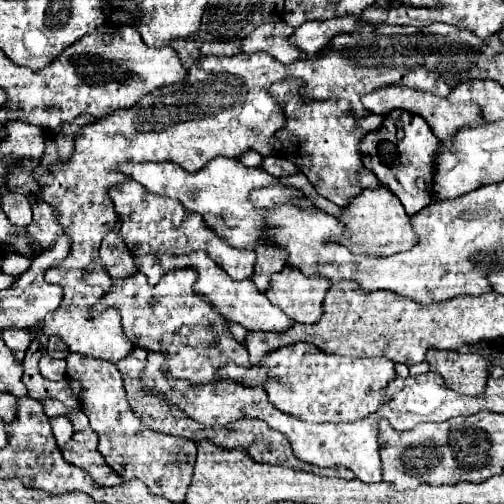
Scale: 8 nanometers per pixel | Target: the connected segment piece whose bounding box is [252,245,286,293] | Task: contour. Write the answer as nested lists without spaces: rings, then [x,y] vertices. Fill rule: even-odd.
[[[260,245],[256,249],[256,255],[258,255],[258,261],[256,261],[252,281],[258,287],[258,291],[264,293],[268,289],[268,285],[270,285],[270,275],[280,271],[286,265],[286,253],[282,249]]]

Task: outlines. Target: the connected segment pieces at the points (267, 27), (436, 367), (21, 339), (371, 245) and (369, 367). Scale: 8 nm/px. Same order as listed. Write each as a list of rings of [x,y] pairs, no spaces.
[[[284,21],[280,23],[264,23],[258,25],[248,37],[242,39],[242,53],[254,53],[254,51],[266,51],[272,57],[276,57],[282,63],[292,63],[296,57],[306,57],[298,49],[292,49],[288,45],[288,35],[292,35],[292,27],[288,27]]]
[[[430,349],[426,353],[430,371],[444,377],[444,383],[462,395],[480,395],[490,377],[490,359],[478,353]]]
[[[4,329],[2,331],[2,339],[4,339],[4,343],[12,349],[12,353],[14,353],[14,359],[18,361],[18,363],[22,363],[24,361],[24,353],[26,353],[26,349],[28,349],[28,345],[32,343],[32,335],[28,333],[28,331],[18,331],[18,329]]]
[[[378,185],[376,189],[364,189],[356,199],[350,201],[348,207],[342,209],[338,219],[350,229],[348,235],[344,237],[344,245],[348,245],[354,253],[368,253],[382,257],[408,251],[418,243],[410,217],[406,217],[406,211],[396,199],[396,195],[384,185]]]
[[[296,343],[296,345],[284,346],[271,353],[262,360],[262,366],[270,369],[270,379],[264,385],[270,401],[284,413],[290,413],[302,421],[308,423],[340,423],[340,421],[356,421],[362,417],[368,417],[370,413],[376,413],[376,409],[390,399],[386,397],[384,389],[386,385],[396,377],[394,363],[388,357],[340,357],[334,353],[324,353],[316,345],[310,343]]]

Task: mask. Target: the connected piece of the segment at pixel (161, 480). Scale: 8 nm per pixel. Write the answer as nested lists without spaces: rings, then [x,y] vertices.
[[[70,353],[66,357],[68,369],[66,377],[76,379],[82,385],[80,403],[82,411],[90,419],[90,427],[98,433],[98,451],[106,463],[124,477],[124,481],[140,479],[152,489],[152,493],[170,497],[170,501],[184,501],[186,489],[190,485],[192,467],[196,461],[196,443],[192,439],[166,435],[148,429],[140,417],[132,411],[124,391],[124,377],[118,367],[104,359],[94,359],[82,353]]]

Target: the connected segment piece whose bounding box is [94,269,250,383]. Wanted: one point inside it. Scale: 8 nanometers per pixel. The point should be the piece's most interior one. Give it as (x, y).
(171, 317)

